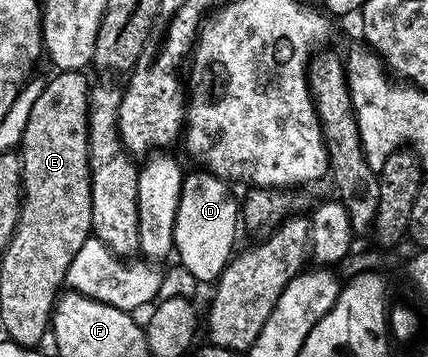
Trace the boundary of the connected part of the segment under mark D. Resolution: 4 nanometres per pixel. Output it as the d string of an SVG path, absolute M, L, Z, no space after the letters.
M204 169L196 170L182 178L173 233L174 252L191 276L212 284L234 254L237 223L239 227L239 203L231 195L230 186L224 180Z

